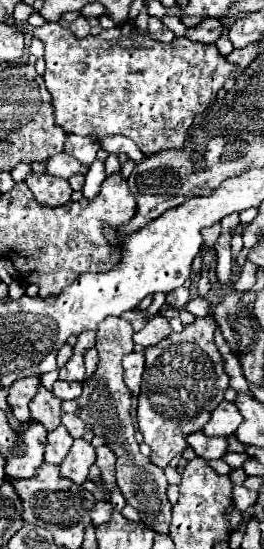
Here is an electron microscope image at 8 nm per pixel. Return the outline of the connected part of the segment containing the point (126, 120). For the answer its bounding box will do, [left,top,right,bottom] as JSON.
[33,20,243,154]

